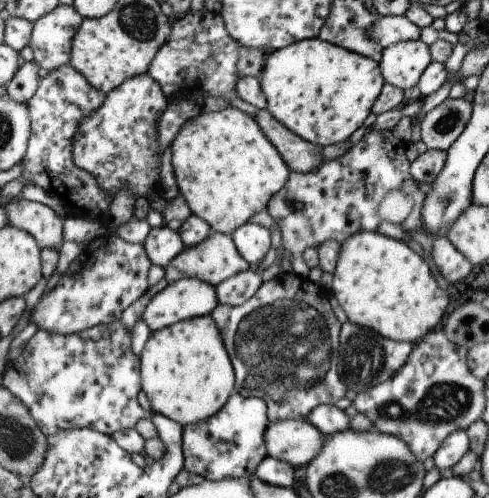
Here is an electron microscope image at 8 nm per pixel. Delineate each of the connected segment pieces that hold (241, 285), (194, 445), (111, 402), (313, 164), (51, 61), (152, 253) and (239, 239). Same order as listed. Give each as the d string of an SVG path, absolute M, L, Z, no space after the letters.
M249 270L239 272L214 287L218 304L238 306L244 304L261 287L261 278Z
M233 392L218 412L206 420L183 427L183 469L191 475L201 476L204 481L251 478L255 466L267 457L263 446L263 434L269 422L266 413L266 404L262 398L243 397Z
M115 320L113 324L99 324L67 336L37 329L21 354L6 364L1 384L23 404L39 432L45 436L69 428L89 428L110 436L117 431L134 429L137 420L153 416L151 409L140 408L136 401L137 394L141 391L139 360L130 350L130 332L123 328L120 320Z
M258 109L253 116L263 136L283 163L292 172L310 172L323 164L322 148L295 136L277 120L274 120L266 109Z
M58 5L32 23L28 46L41 70L53 70L69 61L71 38L83 18L72 6Z
M165 226L151 228L142 244L150 264L162 269L185 248L178 234Z
M241 224L229 236L237 253L248 264L260 262L270 248L270 237L267 228L257 224Z

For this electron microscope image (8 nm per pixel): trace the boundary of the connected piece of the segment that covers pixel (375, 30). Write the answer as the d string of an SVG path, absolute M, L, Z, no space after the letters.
M379 16L369 28L369 38L385 49L397 42L419 39L419 28L404 16Z

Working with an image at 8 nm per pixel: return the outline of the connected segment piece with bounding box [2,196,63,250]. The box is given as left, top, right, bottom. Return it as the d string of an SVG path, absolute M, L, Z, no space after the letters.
M18 196L2 207L7 225L27 232L41 248L57 250L62 245L61 218L43 204Z

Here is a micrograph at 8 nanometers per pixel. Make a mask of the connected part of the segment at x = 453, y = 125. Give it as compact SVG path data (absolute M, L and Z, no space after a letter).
M446 98L419 122L419 138L429 150L447 150L471 117L471 103Z

